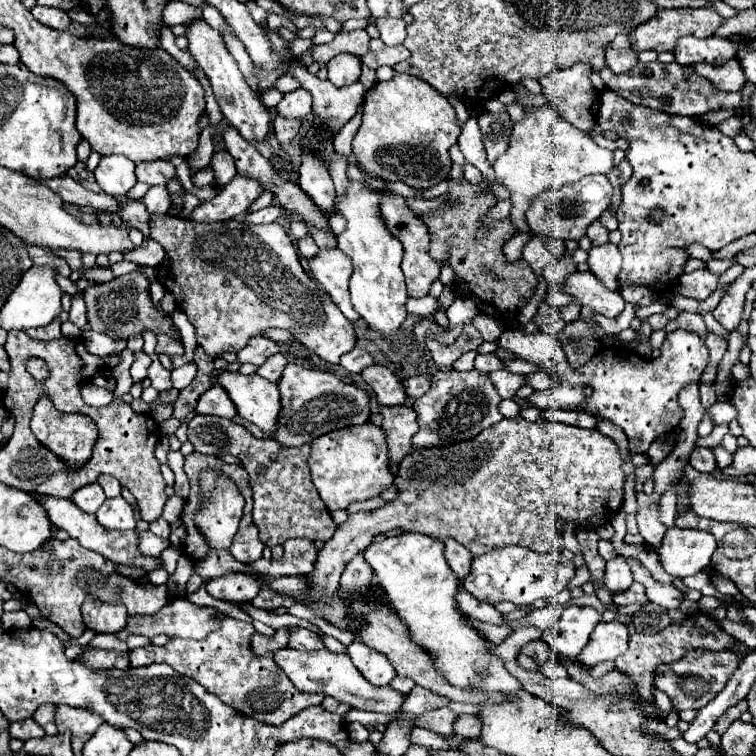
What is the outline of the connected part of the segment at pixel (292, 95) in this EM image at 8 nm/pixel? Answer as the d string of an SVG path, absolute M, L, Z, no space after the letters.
M296 88L284 94L282 102L276 106L276 112L286 118L306 118L312 114L312 94L304 88Z

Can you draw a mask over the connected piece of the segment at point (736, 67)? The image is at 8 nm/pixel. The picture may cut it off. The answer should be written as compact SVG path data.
M732 58L724 64L694 64L698 74L704 74L710 82L716 82L720 90L742 90L746 84L746 74L740 66L738 58Z

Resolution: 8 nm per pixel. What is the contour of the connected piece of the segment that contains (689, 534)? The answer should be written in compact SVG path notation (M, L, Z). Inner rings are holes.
M670 528L658 548L662 568L676 578L692 576L710 564L716 550L712 534L702 530Z

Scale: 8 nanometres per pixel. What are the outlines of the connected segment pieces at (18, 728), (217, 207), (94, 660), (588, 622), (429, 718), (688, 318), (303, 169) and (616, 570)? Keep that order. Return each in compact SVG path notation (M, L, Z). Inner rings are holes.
M26 718L22 722L12 722L10 724L10 734L12 738L18 738L18 740L28 740L28 738L40 738L44 736L44 728L42 726L36 726L34 718Z
M236 174L222 190L212 198L200 202L192 212L192 220L220 222L230 220L250 208L250 204L264 192L264 186L246 174Z
M86 646L86 648L88 650L78 656L78 660L84 666L90 666L94 670L112 670L112 668L128 670L130 668L128 652L108 652L108 650L100 650L100 648L92 648L92 646Z
M568 606L554 628L544 632L544 640L564 658L574 658L588 644L588 638L602 616L588 606Z
M436 708L436 710L428 710L426 714L416 716L412 724L426 728L430 732L436 732L440 736L452 736L454 720L456 720L456 714L450 708Z
M680 312L678 318L676 318L676 324L678 328L684 328L684 330L690 330L694 334L698 334L702 340L706 340L706 324L702 320L700 314L692 314L692 312Z
M304 150L304 154L302 154L302 166L300 166L298 174L300 174L300 178L298 178L300 188L322 210L328 210L328 214L332 214L332 206L334 206L334 184L332 184L332 178L330 178L324 162L320 162L320 158L316 158L314 154L308 154Z
M618 556L612 562L606 562L606 576L604 576L604 588L614 596L618 592L624 592L632 586L632 572L622 556Z

